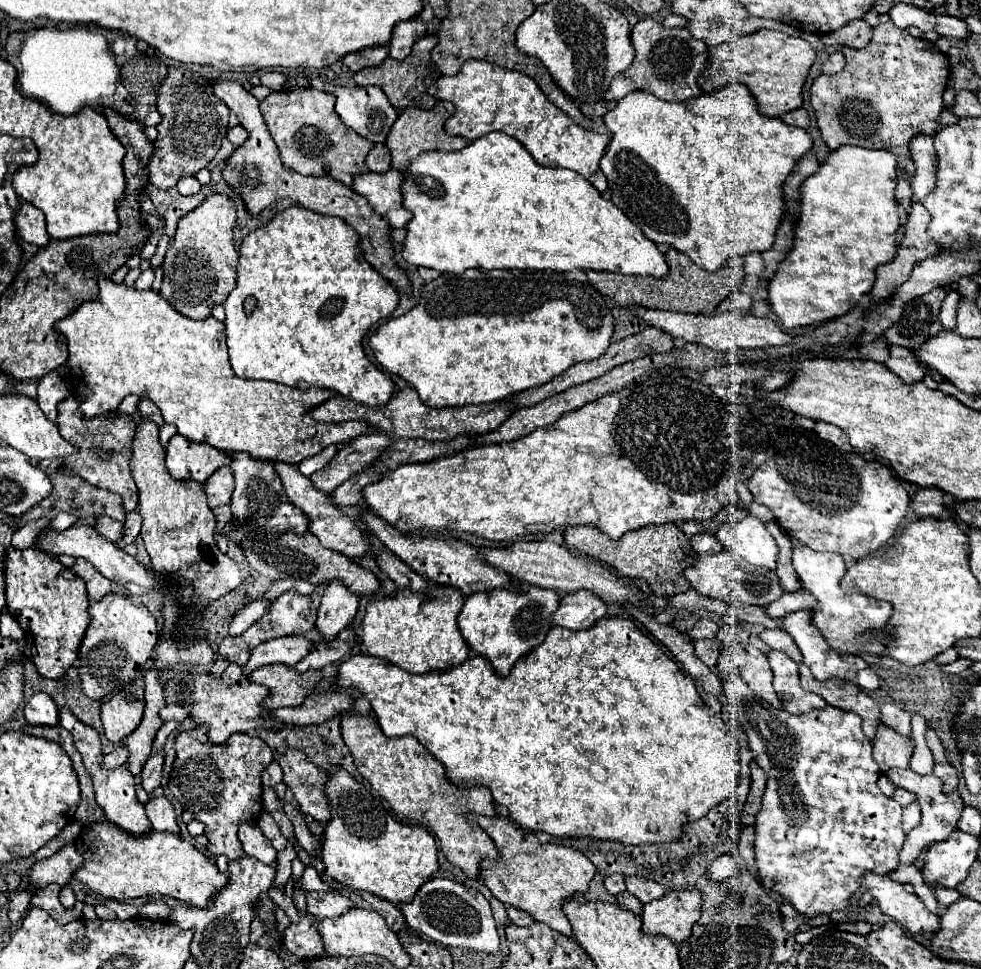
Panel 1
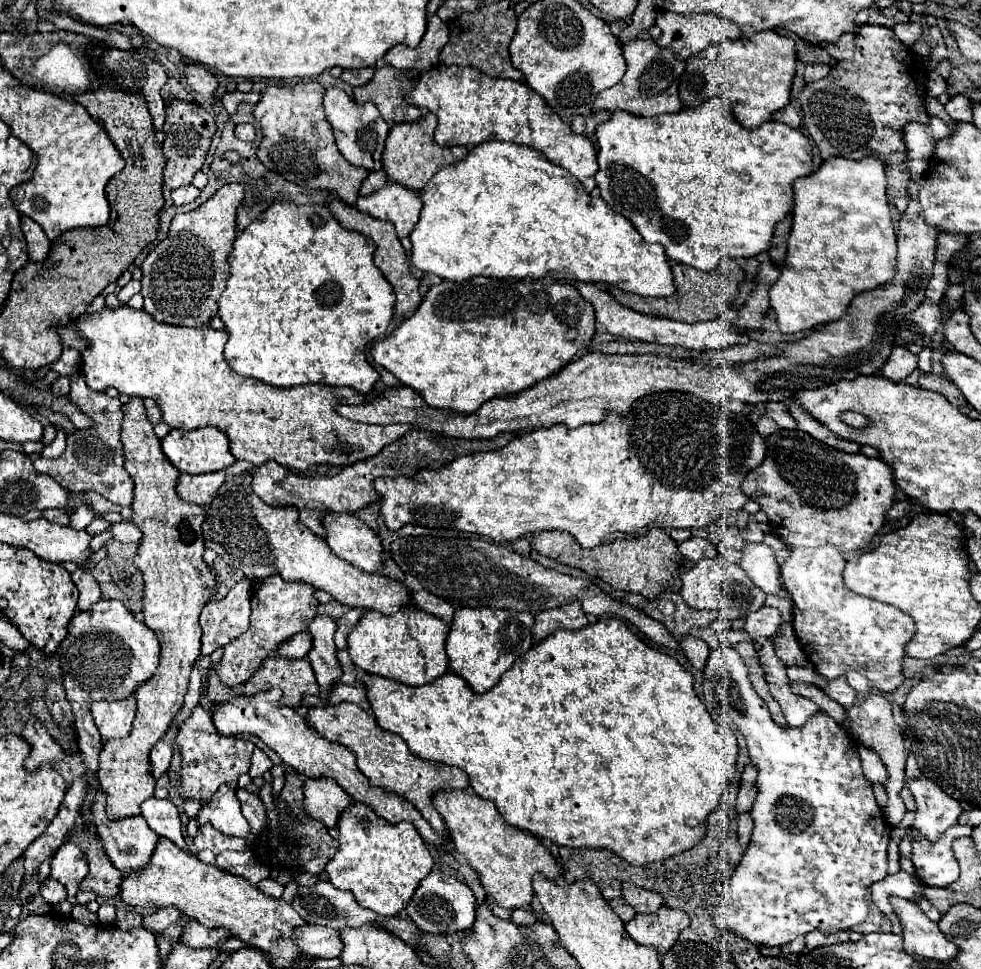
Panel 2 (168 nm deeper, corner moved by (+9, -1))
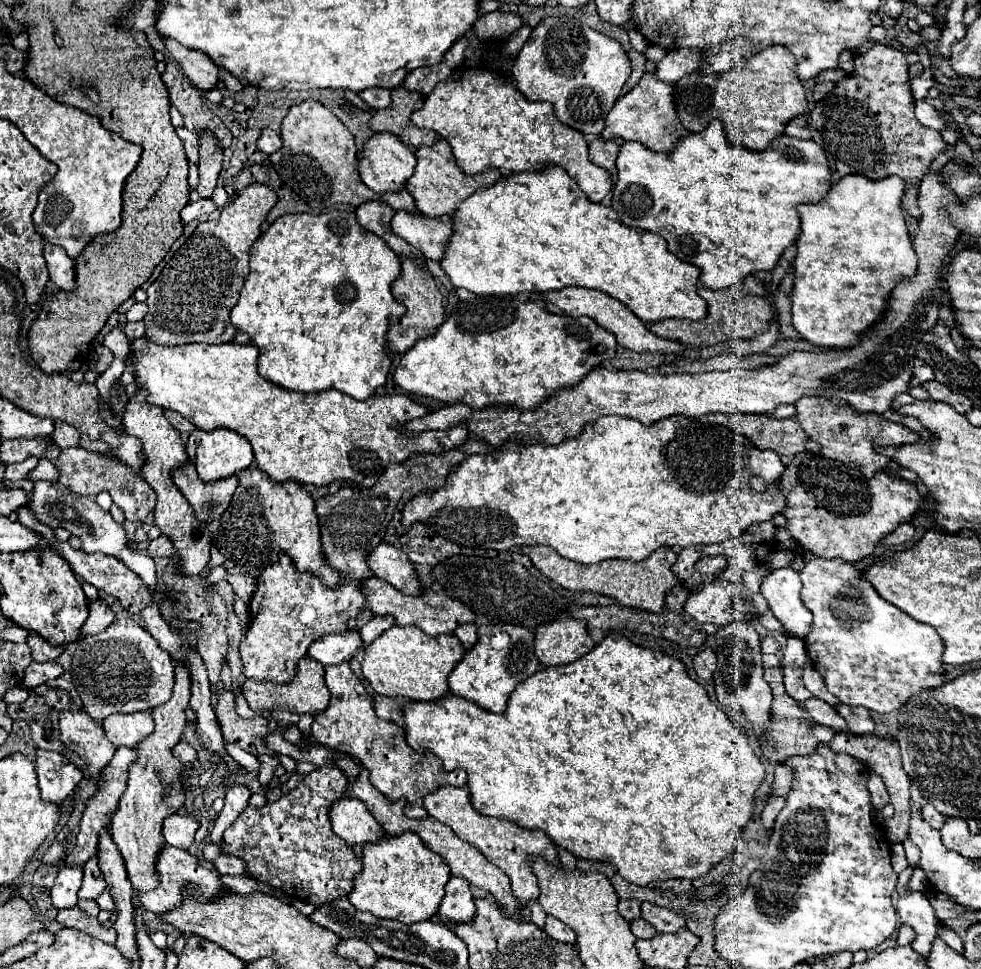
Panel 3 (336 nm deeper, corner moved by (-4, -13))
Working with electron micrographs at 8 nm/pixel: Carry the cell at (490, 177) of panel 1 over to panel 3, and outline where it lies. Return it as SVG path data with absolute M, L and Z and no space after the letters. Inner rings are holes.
M547 164L541 170L527 170L527 172L515 172L509 176L501 176L493 186L489 188L479 188L475 194L471 194L467 200L463 200L461 204L457 204L457 210L451 214L451 226L453 226L453 236L449 238L447 246L445 246L445 254L441 260L441 268L447 274L449 282L455 288L465 288L477 296L505 296L505 294L521 294L521 292L549 292L549 290L561 290L567 286L585 286L585 288L595 288L601 292L607 292L611 296L615 296L619 302L625 302L627 308L641 320L641 322L657 322L657 320L665 320L665 318L691 318L691 320L701 320L707 314L707 304L705 300L701 300L697 296L697 276L699 276L699 268L681 262L679 258L675 258L675 254L671 254L667 250L667 242L653 234L653 232L645 232L639 234L637 230L627 228L619 218L617 212L611 206L603 206L603 204L595 204L589 202L589 198L581 192L581 188L577 186L577 182L569 180L571 176L557 164Z

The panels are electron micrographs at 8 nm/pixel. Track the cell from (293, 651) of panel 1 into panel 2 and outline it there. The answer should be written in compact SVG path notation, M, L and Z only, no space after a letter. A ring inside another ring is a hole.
M298 632L290 640L282 642L276 652L280 656L286 656L286 658L304 658L310 652L310 648L312 648L312 636L310 636L310 632Z

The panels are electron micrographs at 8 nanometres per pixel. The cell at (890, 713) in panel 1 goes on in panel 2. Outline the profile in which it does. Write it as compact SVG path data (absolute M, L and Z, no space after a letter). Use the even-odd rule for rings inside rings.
M872 692L864 702L846 710L844 728L846 728L848 736L852 736L852 740L856 740L858 744L874 750L880 756L880 760L884 762L884 766L888 770L888 780L884 782L884 788L886 788L886 794L888 794L888 804L884 806L884 820L890 826L896 826L906 814L906 806L900 800L900 790L904 788L904 764L906 764L908 752L906 752L904 740L902 740L900 726L894 722L890 702L880 692Z

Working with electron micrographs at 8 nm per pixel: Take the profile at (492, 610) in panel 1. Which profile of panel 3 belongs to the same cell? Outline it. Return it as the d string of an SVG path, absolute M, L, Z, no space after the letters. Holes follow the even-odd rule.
M513 624L479 626L475 646L465 652L465 656L449 676L451 694L463 696L489 712L503 712L513 688L519 682L527 680L541 666L533 648L533 630L529 628Z

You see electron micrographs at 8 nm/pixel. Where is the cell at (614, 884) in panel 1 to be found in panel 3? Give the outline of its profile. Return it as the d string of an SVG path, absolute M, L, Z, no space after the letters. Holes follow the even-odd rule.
M619 900L619 906L617 906L619 914L623 918L627 918L629 922L639 918L639 912L641 912L641 902L639 900Z

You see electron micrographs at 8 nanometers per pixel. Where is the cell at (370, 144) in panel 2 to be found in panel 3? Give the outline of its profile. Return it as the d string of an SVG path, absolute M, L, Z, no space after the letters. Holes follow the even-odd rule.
M375 132L365 144L359 156L359 176L373 192L395 192L405 186L409 176L413 174L417 160L409 146L401 144L401 140L391 132Z

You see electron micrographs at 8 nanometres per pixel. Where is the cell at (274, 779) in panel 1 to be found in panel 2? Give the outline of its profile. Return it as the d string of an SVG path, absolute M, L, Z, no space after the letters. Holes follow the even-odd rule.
M256 748L254 750L254 754L252 754L252 766L250 766L250 776L252 778L258 778L258 776L262 776L264 772L268 772L272 768L272 762L270 762L270 758L260 750L260 748Z

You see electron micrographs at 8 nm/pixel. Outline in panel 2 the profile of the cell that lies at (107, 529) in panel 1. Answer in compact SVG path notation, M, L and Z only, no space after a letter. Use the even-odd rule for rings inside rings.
M122 520L118 524L112 524L110 530L114 532L114 538L120 542L140 542L140 538L142 538L142 532L132 522Z

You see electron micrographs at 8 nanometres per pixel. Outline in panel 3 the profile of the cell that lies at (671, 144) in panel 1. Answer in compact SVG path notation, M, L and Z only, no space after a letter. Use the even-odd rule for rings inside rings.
M713 120L705 130L695 132L695 134L687 134L685 138L679 138L679 142L675 144L675 148L671 152L653 152L653 150L645 148L641 142L623 142L619 148L619 156L617 156L617 182L611 190L611 194L613 194L611 206L619 214L621 222L625 222L629 228L649 230L653 234L663 236L667 240L669 252L673 252L679 260L685 260L685 262L689 262L701 270L699 282L703 286L707 286L711 290L721 290L721 288L727 288L735 282L743 280L745 276L749 276L753 272L773 270L777 266L779 258L783 256L783 252L791 244L795 244L795 240L799 236L799 214L795 208L799 204L805 204L805 202L819 202L827 194L829 186L831 186L831 170L829 170L827 156L825 156L823 148L819 144L815 144L813 140L799 140L799 138L791 138L787 134L781 134L771 142L767 152L755 152L755 150L747 150L747 148L737 148L727 138L721 120Z

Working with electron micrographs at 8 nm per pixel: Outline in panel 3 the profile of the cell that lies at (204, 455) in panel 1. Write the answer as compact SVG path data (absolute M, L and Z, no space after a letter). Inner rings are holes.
M227 428L213 430L213 432L193 430L189 434L189 440L187 440L185 450L187 450L189 460L195 464L197 474L201 476L203 482L215 482L215 480L223 480L223 478L229 478L229 476L237 476L245 468L249 468L253 464L251 444L241 434L231 432Z

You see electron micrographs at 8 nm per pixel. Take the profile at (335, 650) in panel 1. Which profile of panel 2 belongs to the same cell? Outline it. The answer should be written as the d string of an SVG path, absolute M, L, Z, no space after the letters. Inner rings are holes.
M352 608L352 610L348 610L336 624L338 624L338 628L336 628L336 646L338 648L346 648L346 638L348 638L348 634L352 632L352 628L358 624L358 620L364 616L364 612L360 612L360 610L356 610L356 608Z

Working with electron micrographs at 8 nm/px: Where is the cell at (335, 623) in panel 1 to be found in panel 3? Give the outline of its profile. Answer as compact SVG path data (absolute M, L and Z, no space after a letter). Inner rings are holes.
M349 662L327 666L325 668L325 684L331 692L331 704L325 712L315 716L315 722L311 726L311 738L317 744L323 744L333 750L347 752L355 756L365 768L371 772L371 784L383 792L389 800L405 798L409 804L411 818L427 818L423 798L441 786L467 786L467 772L465 770L453 770L445 772L441 768L441 760L437 760L433 754L419 754L415 752L407 740L405 732L399 724L387 722L375 716L373 710L373 698L367 694L361 680L355 678L353 670L349 668Z

